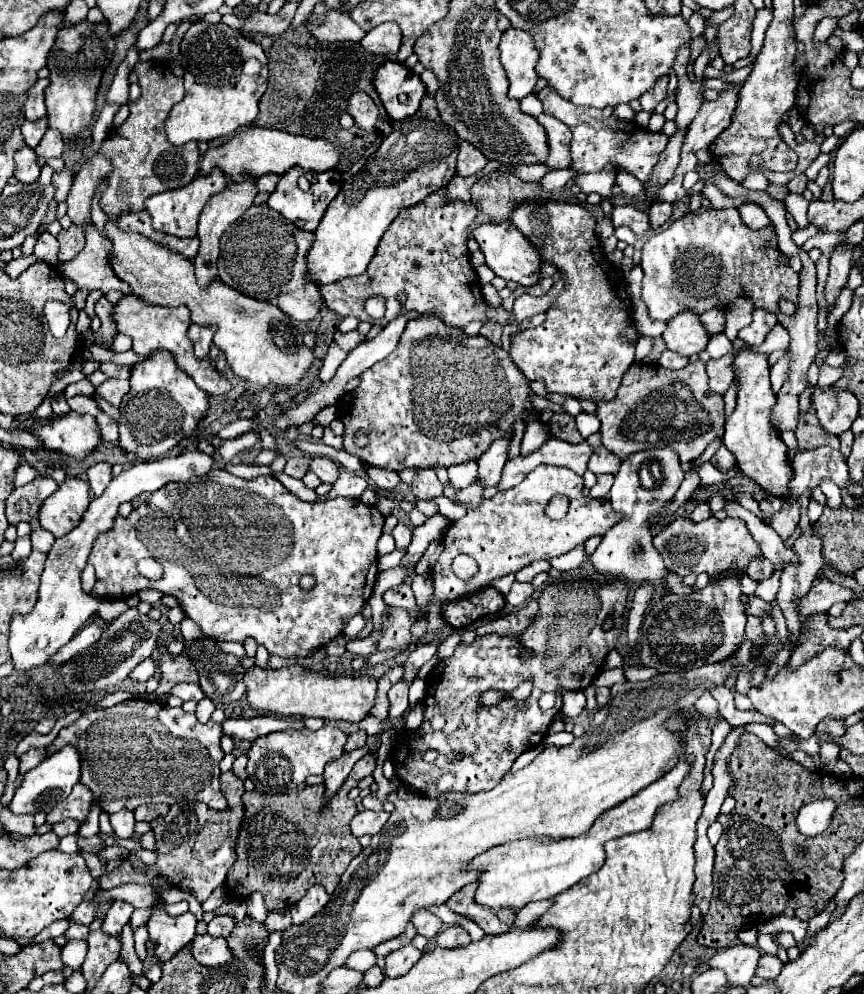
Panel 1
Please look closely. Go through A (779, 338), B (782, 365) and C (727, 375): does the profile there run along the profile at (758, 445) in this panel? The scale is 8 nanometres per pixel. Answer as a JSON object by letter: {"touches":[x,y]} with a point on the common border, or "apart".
{"A":{"touches":[757,352]},"B":{"touches":[770,382]},"C":{"touches":[733,365]}}

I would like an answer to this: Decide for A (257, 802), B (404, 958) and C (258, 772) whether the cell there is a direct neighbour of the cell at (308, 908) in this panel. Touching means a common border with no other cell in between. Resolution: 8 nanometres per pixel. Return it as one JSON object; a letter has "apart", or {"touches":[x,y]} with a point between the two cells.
{"A":{"touches":[308,889]},"B":"apart","C":"apart"}

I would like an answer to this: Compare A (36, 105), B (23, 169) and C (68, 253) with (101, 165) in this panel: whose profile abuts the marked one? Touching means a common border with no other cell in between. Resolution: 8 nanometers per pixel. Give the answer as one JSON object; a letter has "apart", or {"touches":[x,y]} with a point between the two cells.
{"A":"apart","B":"apart","C":{"touches":[77,226]}}

